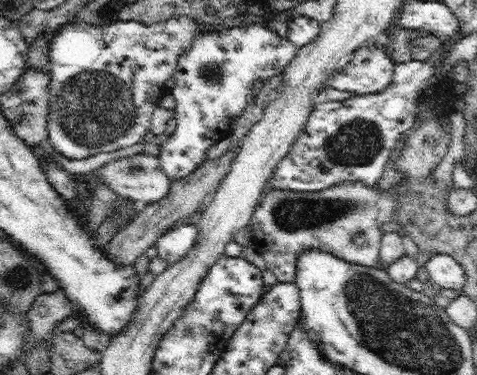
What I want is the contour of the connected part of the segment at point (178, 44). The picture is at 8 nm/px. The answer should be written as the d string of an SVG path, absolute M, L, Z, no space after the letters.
M187 16L150 26L137 21L115 22L109 26L92 26L72 21L63 25L49 43L49 122L50 146L65 158L81 160L99 152L113 152L142 142L150 132L153 110L160 106L169 91L165 82L176 72L179 58L189 50L195 36L213 30Z

